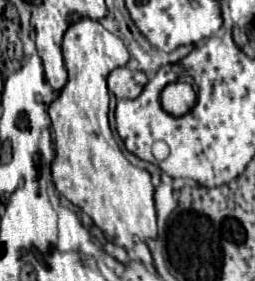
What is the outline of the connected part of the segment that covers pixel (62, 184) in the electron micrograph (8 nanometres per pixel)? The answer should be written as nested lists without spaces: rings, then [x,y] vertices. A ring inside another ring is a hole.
[[[81,19],[73,23],[63,37],[63,57],[69,83],[49,105],[57,147],[57,155],[51,163],[53,183],[61,195],[91,217],[105,241],[129,251],[135,245],[133,237],[141,237],[143,243],[157,237],[155,187],[151,175],[125,159],[109,127],[107,75],[129,63],[129,51],[125,43],[99,21]]]

